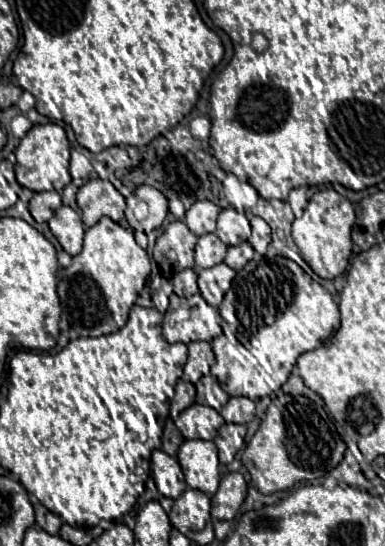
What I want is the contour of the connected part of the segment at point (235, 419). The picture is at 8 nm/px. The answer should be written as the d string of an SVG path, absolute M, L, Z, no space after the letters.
M231 397L221 409L221 417L227 423L249 423L255 419L255 403L247 397Z

